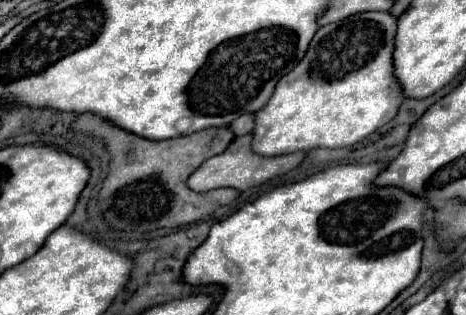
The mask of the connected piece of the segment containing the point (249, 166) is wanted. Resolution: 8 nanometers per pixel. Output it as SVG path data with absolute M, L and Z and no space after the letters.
M241 136L241 138L235 138L227 150L223 154L217 154L209 160L205 160L191 176L189 176L189 188L197 194L201 192L209 192L209 190L215 190L215 188L235 188L239 192L245 192L253 186L259 186L275 176L283 176L287 174L289 170L297 168L299 162L303 160L303 152L295 152L295 154L285 154L285 156L275 156L275 158L265 158L265 156L259 156L259 154L253 154L251 152L251 136Z

